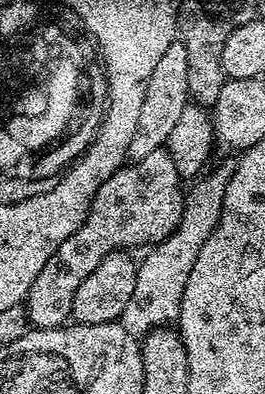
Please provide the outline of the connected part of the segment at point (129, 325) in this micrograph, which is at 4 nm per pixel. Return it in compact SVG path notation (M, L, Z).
M228 165L217 167L212 174L204 173L194 183L196 186L186 191L183 200L183 215L175 231L164 242L152 245L144 253L148 254L144 256L143 262L141 258L138 263L137 280L139 283L134 286L133 300L125 304L125 312L121 319L121 324L127 334L145 336L150 330L166 327L178 319L189 272L193 272L193 264L205 240L209 240L209 236L219 223L221 208L225 200L225 188L231 179L231 171L232 167Z

